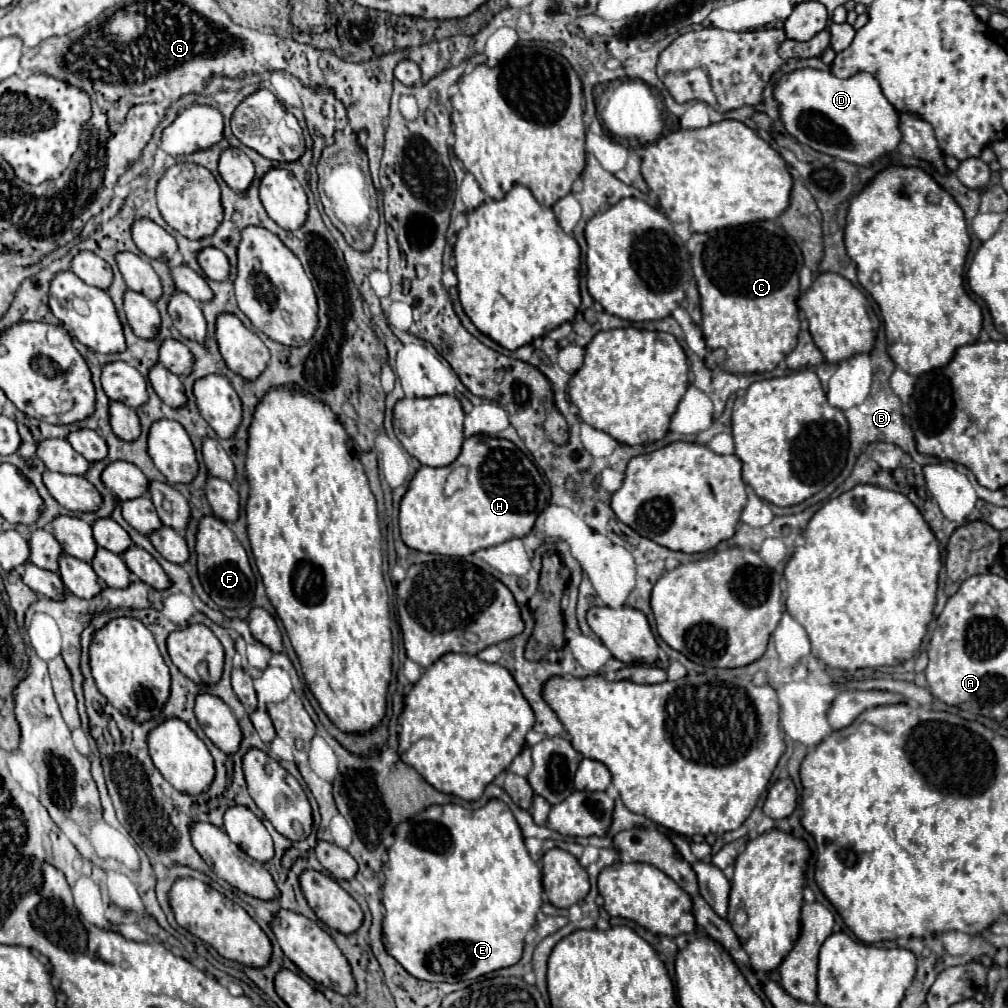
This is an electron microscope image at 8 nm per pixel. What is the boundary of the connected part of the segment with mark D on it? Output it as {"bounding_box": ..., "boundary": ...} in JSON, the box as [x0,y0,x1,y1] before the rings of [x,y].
{"bounding_box":[774,68,902,166],"boundary":[[[800,68],[790,72],[784,82],[776,82],[774,100],[786,134],[800,144],[852,164],[868,166],[902,140],[898,112],[882,94],[878,80],[868,72],[836,78],[832,72]]]}

